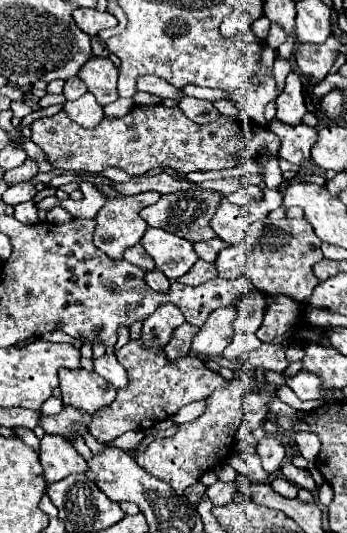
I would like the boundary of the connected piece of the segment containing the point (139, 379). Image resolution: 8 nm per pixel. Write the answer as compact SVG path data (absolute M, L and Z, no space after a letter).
M129 340L123 348L115 350L117 360L125 366L129 386L125 390L117 390L117 398L111 406L97 410L93 420L89 422L89 434L99 442L111 442L127 430L147 430L161 420L177 414L185 404L205 400L213 394L213 390L227 386L227 380L221 378L219 372L209 370L199 358L185 356L181 360L169 362L165 350L143 346L143 340Z

